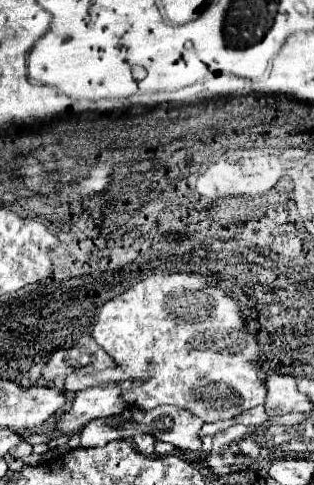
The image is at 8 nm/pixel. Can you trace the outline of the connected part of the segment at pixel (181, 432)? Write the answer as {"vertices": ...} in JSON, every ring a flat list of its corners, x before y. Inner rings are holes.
{"vertices":[[157,406,149,412,133,408,133,420,143,424,157,440,171,442,181,450,201,450,199,430,203,420,185,408,177,406]]}

